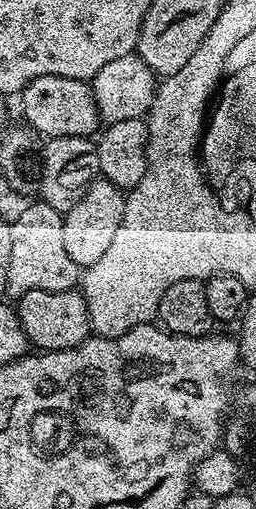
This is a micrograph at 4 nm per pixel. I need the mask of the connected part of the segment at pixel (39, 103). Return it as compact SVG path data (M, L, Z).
M38 76L34 80L30 80L30 84L26 84L26 88L20 91L18 101L20 101L21 108L24 109L23 121L45 139L58 136L87 138L95 135L101 125L91 85L82 78Z

